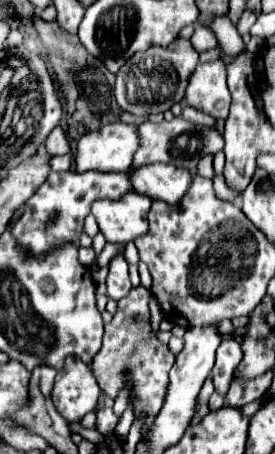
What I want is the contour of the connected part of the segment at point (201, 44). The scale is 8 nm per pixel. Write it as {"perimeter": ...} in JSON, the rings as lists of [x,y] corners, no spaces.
{"perimeter":[[[196,26],[196,30],[194,30],[190,42],[192,42],[192,46],[194,46],[198,52],[206,52],[206,50],[216,48],[214,34],[210,34],[208,28],[204,28],[204,26]]]}

